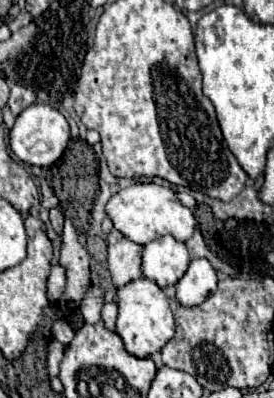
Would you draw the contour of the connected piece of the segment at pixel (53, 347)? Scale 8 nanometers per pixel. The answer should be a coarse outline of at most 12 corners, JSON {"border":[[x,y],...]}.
{"border":[[57,339],[49,343],[49,375],[59,373],[67,345]]}

